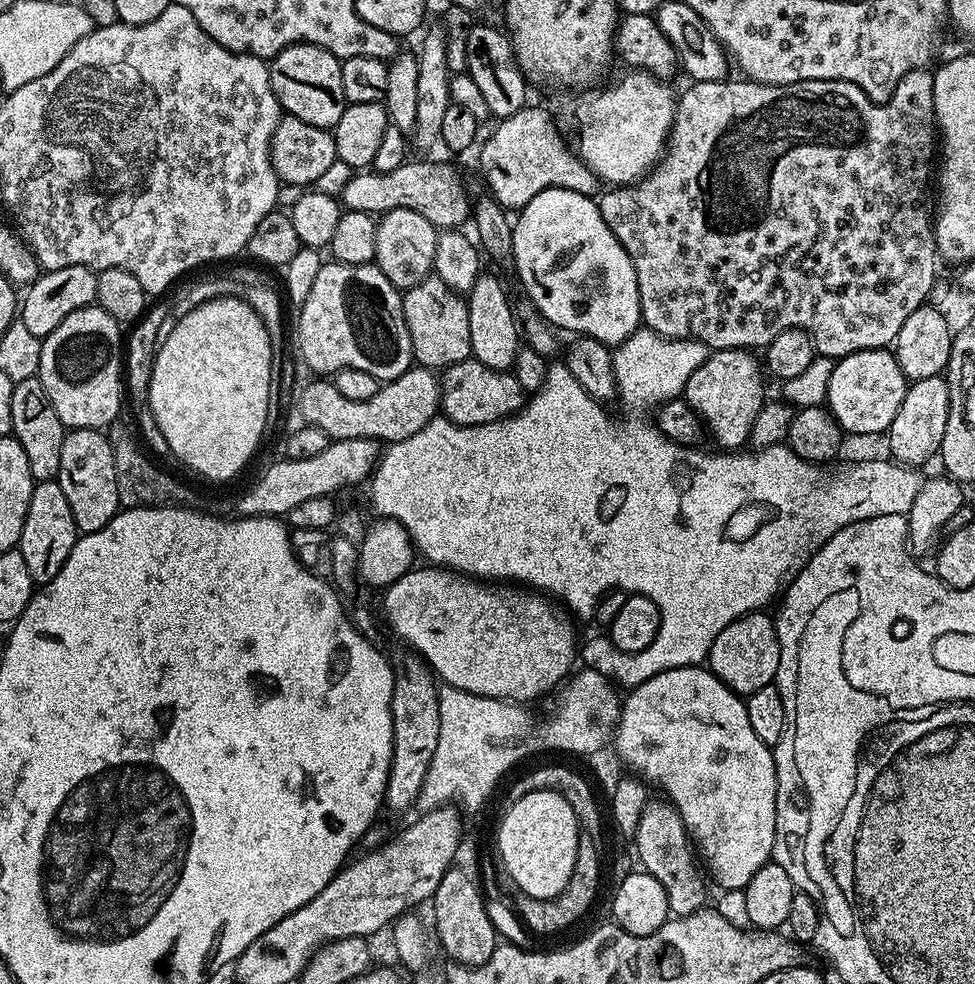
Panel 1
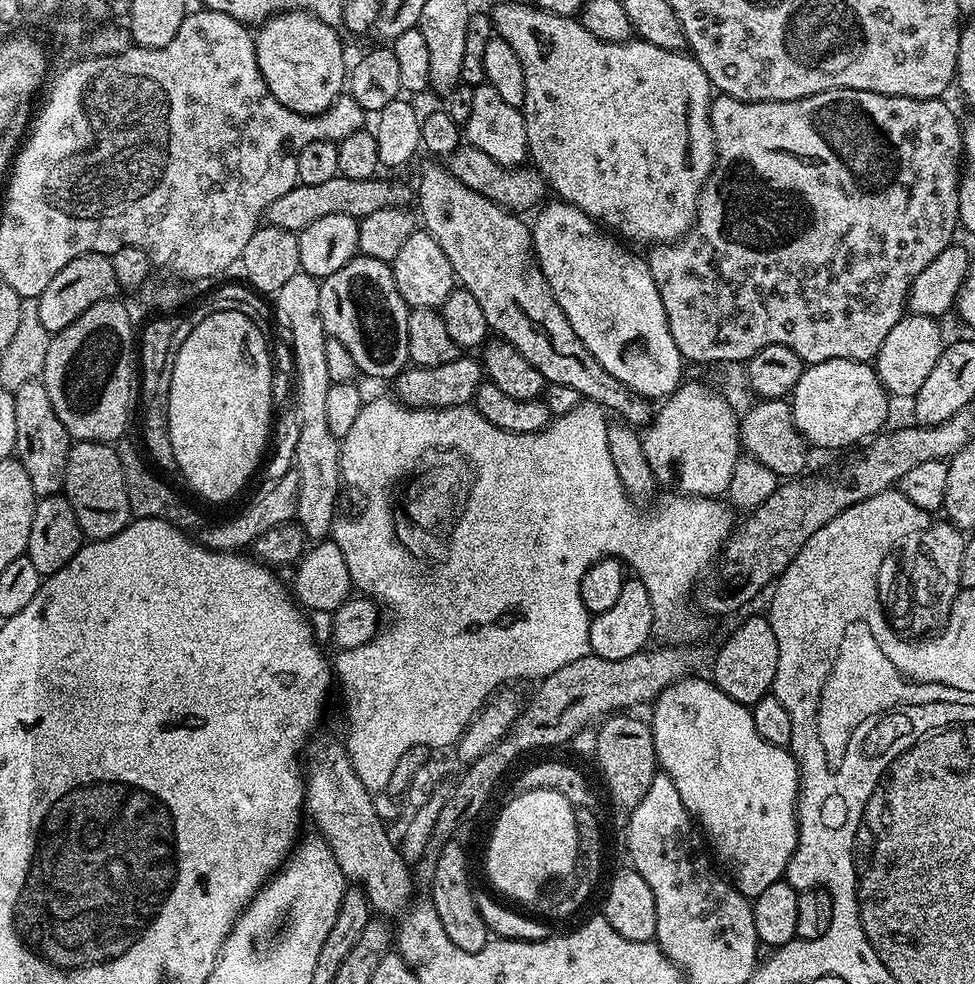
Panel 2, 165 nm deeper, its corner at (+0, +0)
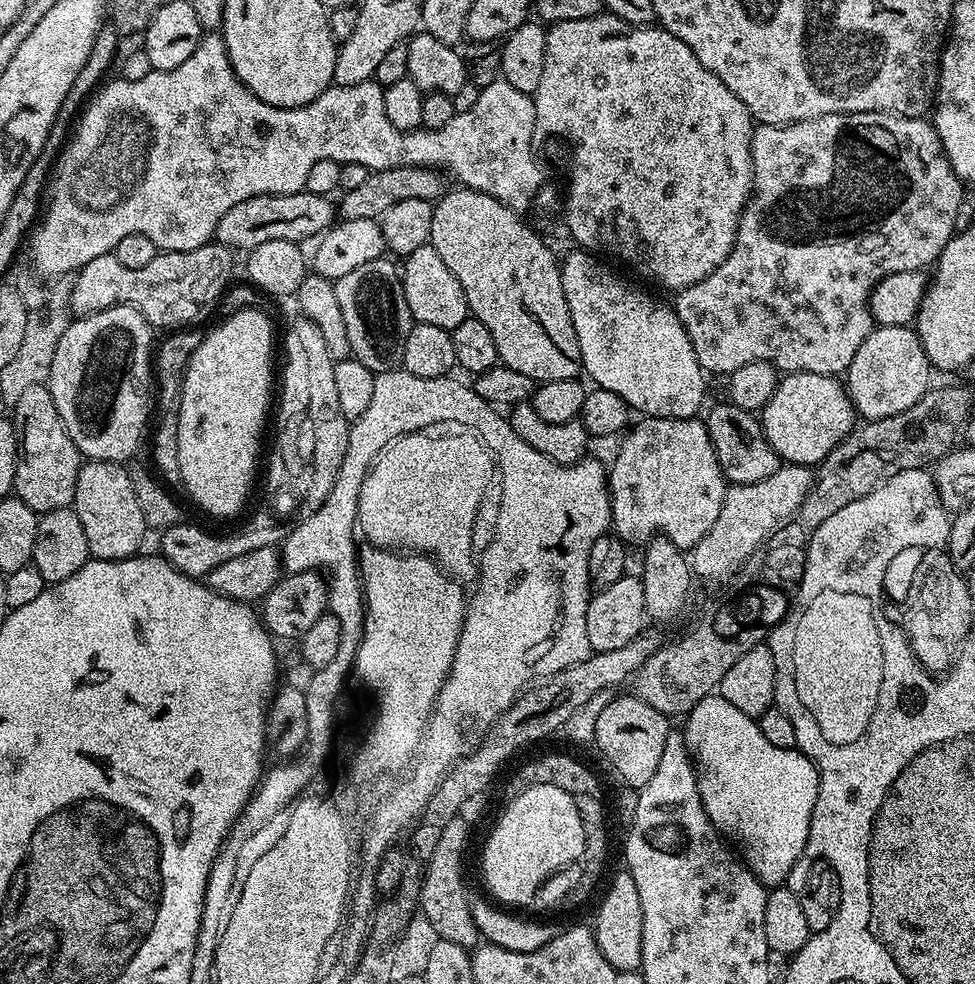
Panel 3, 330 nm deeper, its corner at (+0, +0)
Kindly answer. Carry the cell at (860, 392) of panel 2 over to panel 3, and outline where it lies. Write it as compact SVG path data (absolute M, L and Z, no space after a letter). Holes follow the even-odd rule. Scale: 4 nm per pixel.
M809 372L787 373L758 419L766 442L770 442L781 461L805 466L819 465L858 424L856 407L852 405L847 387L837 377Z

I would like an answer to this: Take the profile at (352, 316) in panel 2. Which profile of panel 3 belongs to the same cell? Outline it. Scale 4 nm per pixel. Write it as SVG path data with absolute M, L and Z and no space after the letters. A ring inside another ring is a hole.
M388 258L366 262L366 266L358 266L358 270L346 274L346 278L335 281L338 306L342 306L352 356L375 373L391 372L403 365L406 338L414 323L406 306L401 269L397 265L395 268L391 262Z

